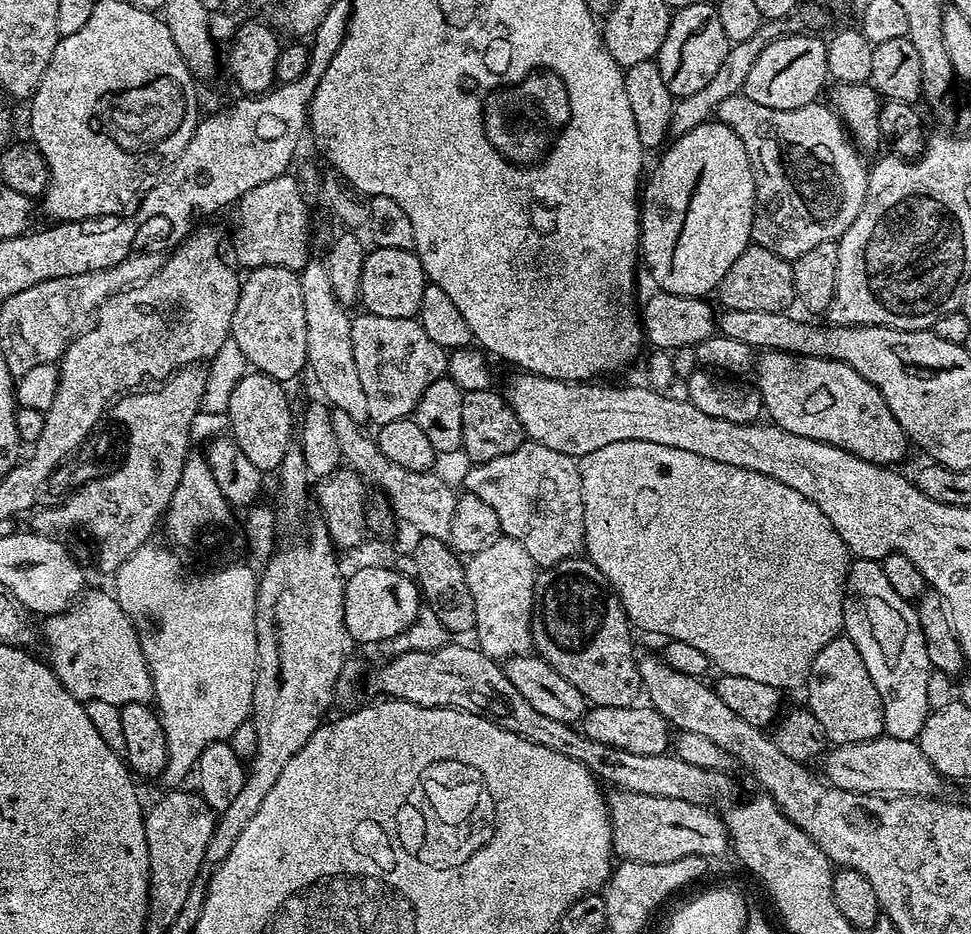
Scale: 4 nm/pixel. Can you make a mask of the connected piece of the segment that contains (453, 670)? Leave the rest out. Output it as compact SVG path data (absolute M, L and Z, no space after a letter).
M449 642L440 649L418 649L413 652L399 652L388 658L388 661L369 678L368 684L380 691L379 695L394 700L414 702L418 706L427 708L453 708L470 714L478 714L498 726L502 730L510 730L530 742L538 742L538 746L546 746L546 750L558 750L558 754L566 754L566 758L574 758L574 762L582 762L592 771L592 775L605 785L613 784L620 788L621 793L632 792L650 794L651 797L679 798L694 805L717 806L720 802L733 803L737 799L738 788L733 780L734 776L727 772L702 770L682 762L674 754L640 755L631 754L616 746L605 746L602 742L594 742L585 736L577 727L571 724L557 722L554 718L546 718L546 714L538 714L518 690L514 690L510 678L506 678L503 667L491 656L480 651L479 647L467 648L464 644Z

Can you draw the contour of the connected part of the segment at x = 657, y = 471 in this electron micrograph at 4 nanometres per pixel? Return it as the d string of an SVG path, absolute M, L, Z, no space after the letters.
M637 440L634 442L610 442L610 446L602 446L602 450L594 450L590 454L579 457L578 463L582 478L582 506L584 507L584 552L587 559L591 560L594 566L598 566L598 570L602 570L602 574L608 579L609 586L616 591L616 597L620 600L620 605L624 607L629 621L639 631L641 628L644 632L653 632L654 635L664 636L663 638L668 640L690 642L690 646L702 650L702 654L706 654L713 669L721 668L719 671L725 676L754 678L754 682L766 682L766 686L774 686L781 690L796 688L799 684L801 687L807 681L808 671L818 654L818 650L822 650L822 646L826 646L826 642L830 642L834 637L844 632L844 583L848 577L850 563L848 547L842 542L842 538L838 538L838 530L834 530L830 518L826 518L826 514L822 514L822 510L818 510L818 506L814 506L814 502L810 502L810 498L802 498L802 494L798 494L798 490L790 490L790 486L782 486L782 482L778 482L766 474L758 474L754 470L742 470L738 466L726 466L726 462L714 462L710 458L690 454L686 450L674 450L674 446L658 446L658 442L638 442Z

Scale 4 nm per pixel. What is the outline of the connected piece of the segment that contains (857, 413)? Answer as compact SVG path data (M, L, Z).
M775 350L761 351L759 356L754 384L771 423L790 430L790 434L833 444L875 464L896 466L907 454L909 445L904 431L894 414L890 414L886 398L849 364L826 360L823 356L797 356Z

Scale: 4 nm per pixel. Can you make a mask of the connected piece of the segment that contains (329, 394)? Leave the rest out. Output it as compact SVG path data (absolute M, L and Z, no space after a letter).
M309 259L308 265L300 269L302 282L302 302L306 306L306 354L307 371L312 371L316 384L325 401L332 408L342 410L356 421L368 420L366 390L362 390L362 381L358 378L358 365L354 363L354 342L350 342L350 330L353 317L348 316L349 309L341 304L332 285L327 263Z

